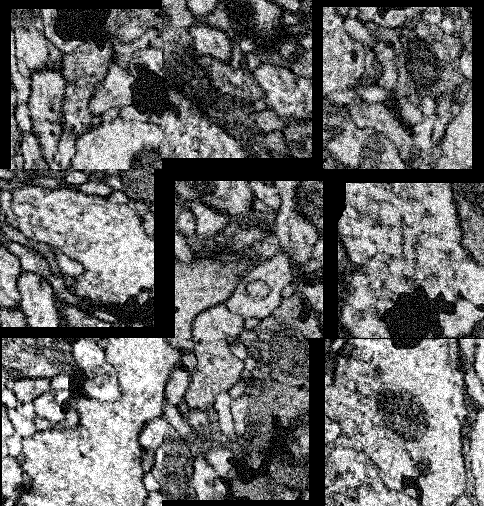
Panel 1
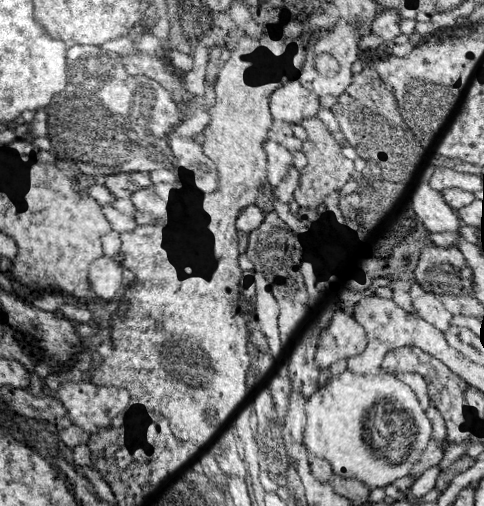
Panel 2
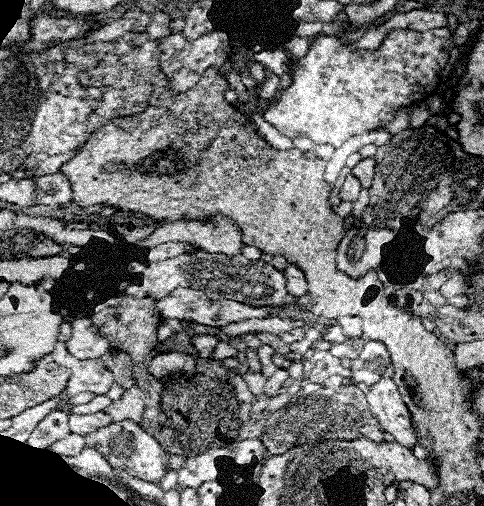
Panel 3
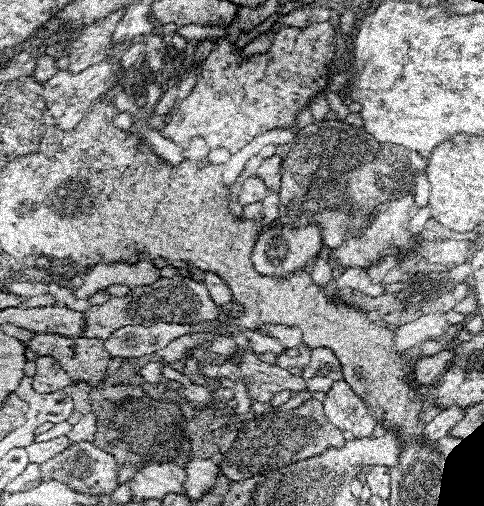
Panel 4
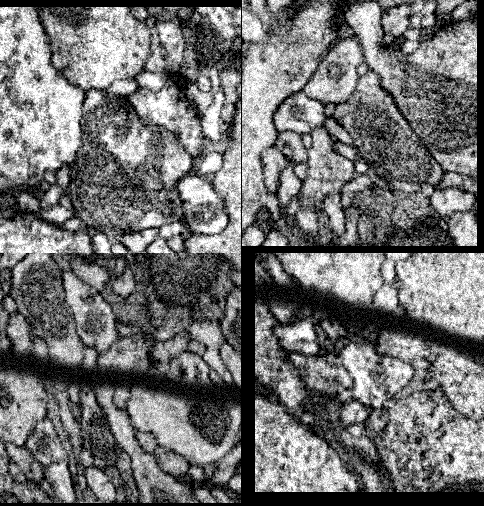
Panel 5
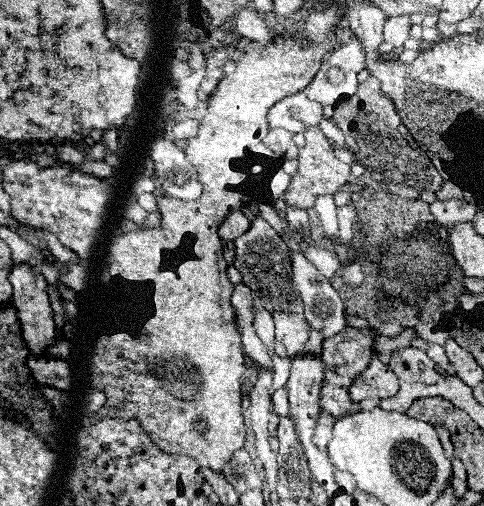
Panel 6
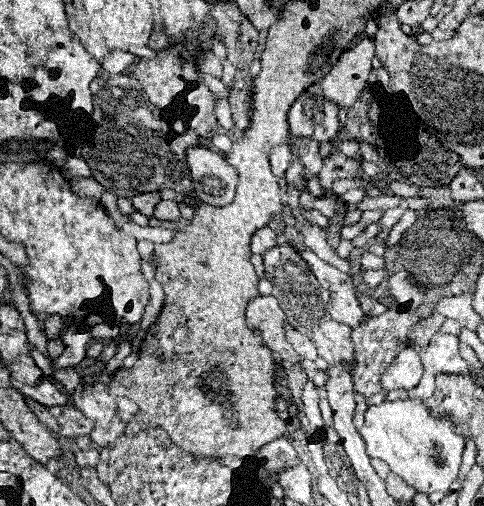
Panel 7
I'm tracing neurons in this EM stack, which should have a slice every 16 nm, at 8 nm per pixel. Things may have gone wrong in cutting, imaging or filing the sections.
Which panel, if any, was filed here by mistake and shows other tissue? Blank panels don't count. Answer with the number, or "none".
none

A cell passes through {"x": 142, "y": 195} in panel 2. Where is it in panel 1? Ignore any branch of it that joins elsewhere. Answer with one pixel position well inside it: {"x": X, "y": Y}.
{"x": 46, "y": 407}

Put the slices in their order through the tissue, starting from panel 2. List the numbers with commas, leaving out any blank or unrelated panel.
2, 1, 6, 5, 4, 3, 7

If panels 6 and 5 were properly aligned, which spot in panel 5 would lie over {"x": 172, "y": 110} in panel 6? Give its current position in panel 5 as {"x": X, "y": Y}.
{"x": 198, "y": 143}

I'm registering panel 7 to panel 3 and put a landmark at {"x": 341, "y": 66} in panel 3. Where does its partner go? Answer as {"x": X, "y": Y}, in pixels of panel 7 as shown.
{"x": 54, "y": 272}

